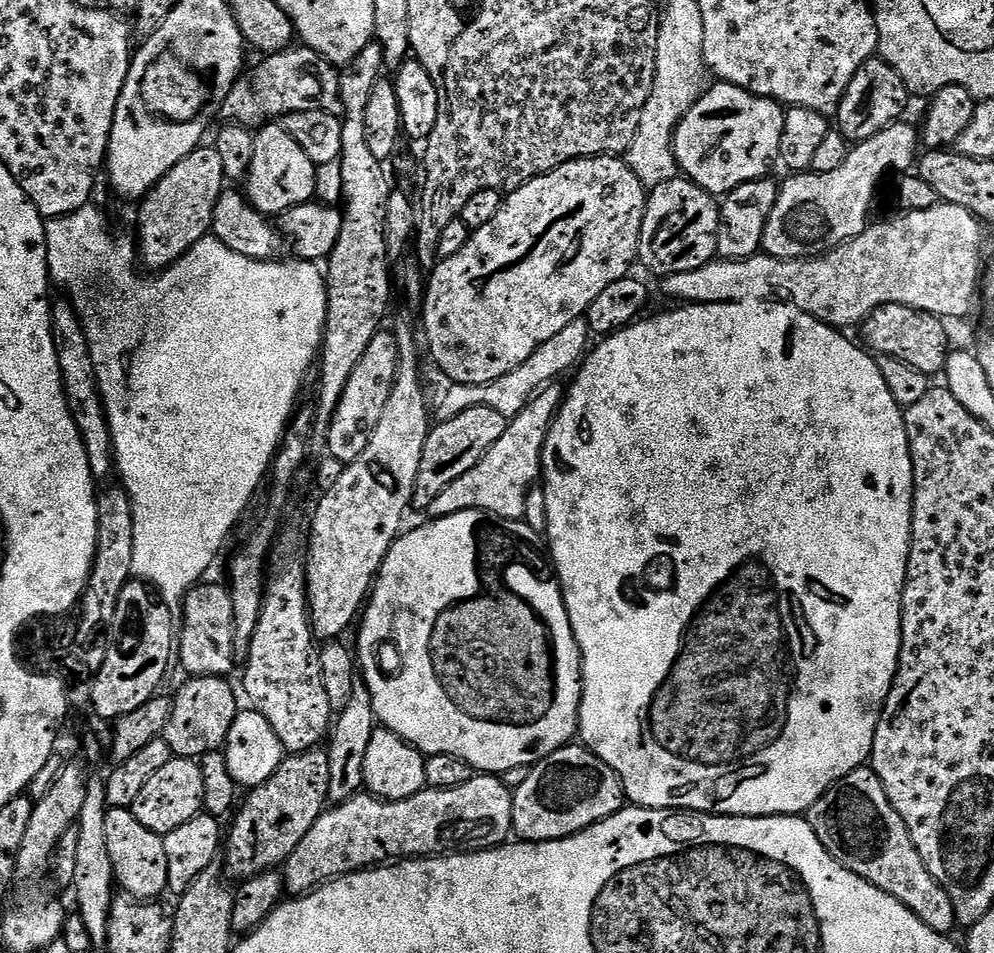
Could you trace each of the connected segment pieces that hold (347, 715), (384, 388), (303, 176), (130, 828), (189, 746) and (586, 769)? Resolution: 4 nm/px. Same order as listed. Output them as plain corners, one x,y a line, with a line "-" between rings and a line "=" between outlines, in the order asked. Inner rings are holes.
357,678
354,690
350,694
350,702
346,702
340,712
335,713
330,735
326,740
326,751
330,762
330,782
328,798
332,802
343,802
357,795
364,788
364,763
366,750
370,746
370,738
378,727
372,700
368,696
368,688
363,679
=
381,330
376,333
370,346
366,346
358,366
354,366
354,374
350,374
346,382
346,390
342,390
338,410
326,433
327,455
338,458
347,466
356,461
358,454
362,454
362,450
366,450
366,442
370,442
370,434
374,426
378,426
378,418
382,418
382,409
390,398
397,368
398,346
395,335
391,331
=
269,122
255,133
254,162
246,177
248,201
263,216
279,217
280,213
299,204
307,204
316,194
316,169
318,165
290,138
288,131
279,123
=
109,808
106,814
106,846
110,850
116,883
127,895
155,901
168,892
164,838
146,830
146,826
134,818
131,808
=
193,676
183,681
185,684
177,690
172,700
172,713
163,730
162,738
170,746
173,757
187,756
199,758
208,752
224,747
226,734
234,722
238,705
238,692
228,685
222,676
=
573,742
528,768
526,782
512,794
512,830
530,844
561,840
610,818
625,804
624,783
618,774
591,750

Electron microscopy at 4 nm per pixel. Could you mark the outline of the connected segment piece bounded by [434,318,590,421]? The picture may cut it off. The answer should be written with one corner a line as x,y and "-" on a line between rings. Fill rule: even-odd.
581,318
570,322
566,330
561,330
550,338
518,370
510,370
510,374
502,374
502,378
494,378
494,382
485,384
454,384
449,383
448,389
440,396
440,401
435,401
434,416
437,421
449,420
454,418
454,414
462,414
462,410
470,410
474,406
490,406
490,410
498,410
498,414
509,418
518,415
522,409
528,406
532,397
540,391
541,388
547,388
549,384
559,381
563,372
571,373
583,361
586,353
589,351
590,333
588,330
587,319

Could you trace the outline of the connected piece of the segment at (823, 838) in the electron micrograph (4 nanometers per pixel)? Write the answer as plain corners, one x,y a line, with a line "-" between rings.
871,766
846,774
846,778
814,802
806,819
814,834
818,834
822,846
826,846
838,863
905,904
930,926
930,930
948,934
951,928
957,927
950,894
946,894
934,874
926,870
926,862
922,862
922,854
918,854
918,846
914,846
906,822
902,822
898,810
894,810
886,798
886,790

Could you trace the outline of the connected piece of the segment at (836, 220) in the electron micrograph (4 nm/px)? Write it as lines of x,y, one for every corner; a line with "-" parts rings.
897,122
891,124
886,130
882,130
878,134
874,134
874,138
866,138
865,140
859,141
849,151
846,162
842,162
842,166
838,166
838,170
830,170
830,174
820,174
819,172
807,171
803,174
792,174
787,178
788,181
783,181
780,184
780,193
778,194
778,202
774,202
774,210
770,210
770,218
766,222
766,230
764,231
764,242
762,245
763,251
767,255
773,256
774,258
782,258
783,260
807,260
814,256
822,256
824,253
836,248
840,244
845,244
847,240
852,240
858,234
862,234
865,228
870,223
870,217
868,217
868,211
872,208
872,199
876,196
876,187
880,184
880,179
887,174
888,171
893,168
896,172
904,172
908,167
915,165
918,160
918,151
916,152
916,144
918,148
918,132
911,128
910,125
904,124
905,122

